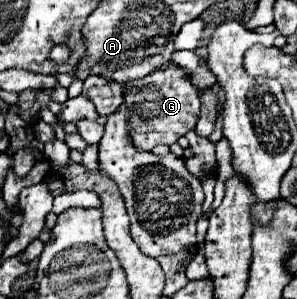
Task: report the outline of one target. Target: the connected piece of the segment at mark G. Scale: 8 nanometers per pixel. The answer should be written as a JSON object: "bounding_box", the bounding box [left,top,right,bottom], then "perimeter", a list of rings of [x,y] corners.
{"bounding_box":[123,65,201,151],"perimeter":[[[165,65],[161,69],[155,69],[147,77],[131,81],[125,87],[123,95],[125,95],[125,105],[129,109],[133,143],[141,151],[151,151],[155,145],[161,145],[161,143],[173,145],[181,135],[193,129],[199,119],[201,103],[197,101],[197,89],[187,79],[187,75],[175,65]]]}

